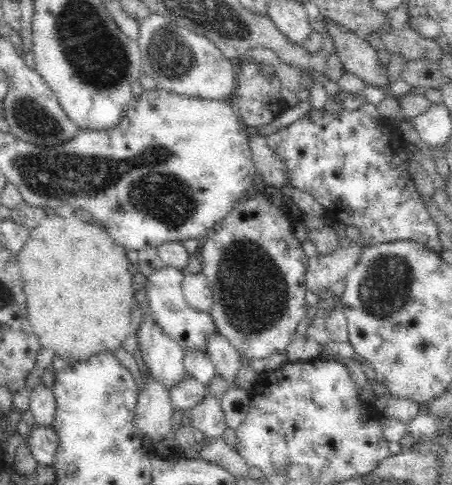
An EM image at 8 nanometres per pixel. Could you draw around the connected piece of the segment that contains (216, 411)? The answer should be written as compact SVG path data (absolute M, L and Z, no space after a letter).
M210 392L206 400L198 403L196 408L191 410L190 426L193 427L198 436L208 438L220 438L228 427L225 422L225 415L219 400Z

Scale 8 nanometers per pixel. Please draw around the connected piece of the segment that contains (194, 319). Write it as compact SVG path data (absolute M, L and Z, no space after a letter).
M164 267L162 270L147 275L146 299L150 302L150 318L154 319L154 326L162 331L167 338L174 340L184 351L208 352L209 340L214 335L220 335L213 316L192 308L185 299L182 290L182 279L185 271L174 267Z

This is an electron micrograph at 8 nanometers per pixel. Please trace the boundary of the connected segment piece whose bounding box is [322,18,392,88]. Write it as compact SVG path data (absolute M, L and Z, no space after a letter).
M322 19L326 31L333 39L343 70L355 74L365 84L378 88L392 86L388 83L386 66L380 65L377 51L364 39L344 27Z

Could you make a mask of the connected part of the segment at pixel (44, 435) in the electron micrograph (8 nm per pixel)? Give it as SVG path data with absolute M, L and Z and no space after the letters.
M34 425L26 439L37 465L46 467L54 465L60 446L60 439L54 428Z

